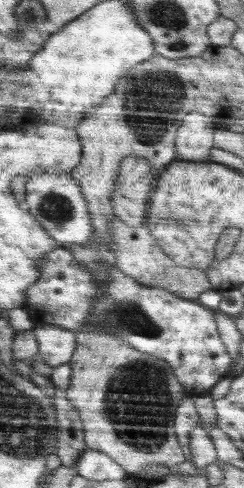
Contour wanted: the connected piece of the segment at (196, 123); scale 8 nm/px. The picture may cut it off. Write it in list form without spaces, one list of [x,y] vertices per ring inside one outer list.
[[[197,111],[188,112],[180,124],[176,145],[181,161],[209,161],[210,150],[215,146],[212,117]]]

